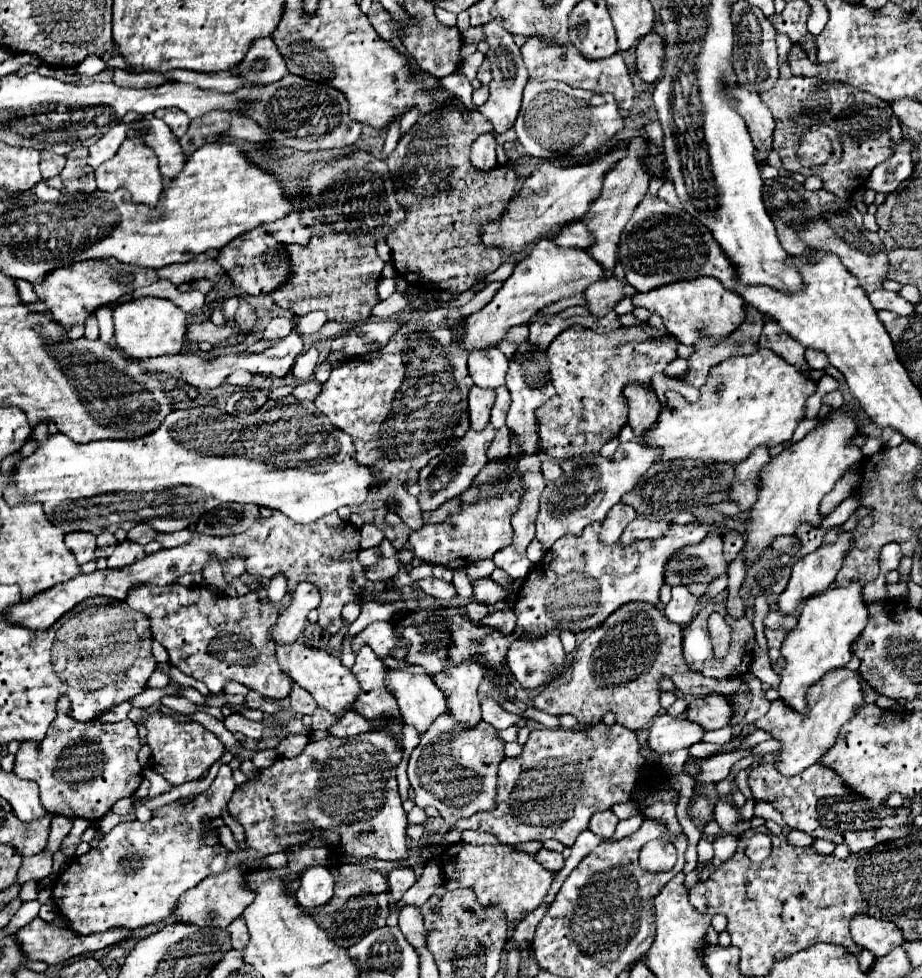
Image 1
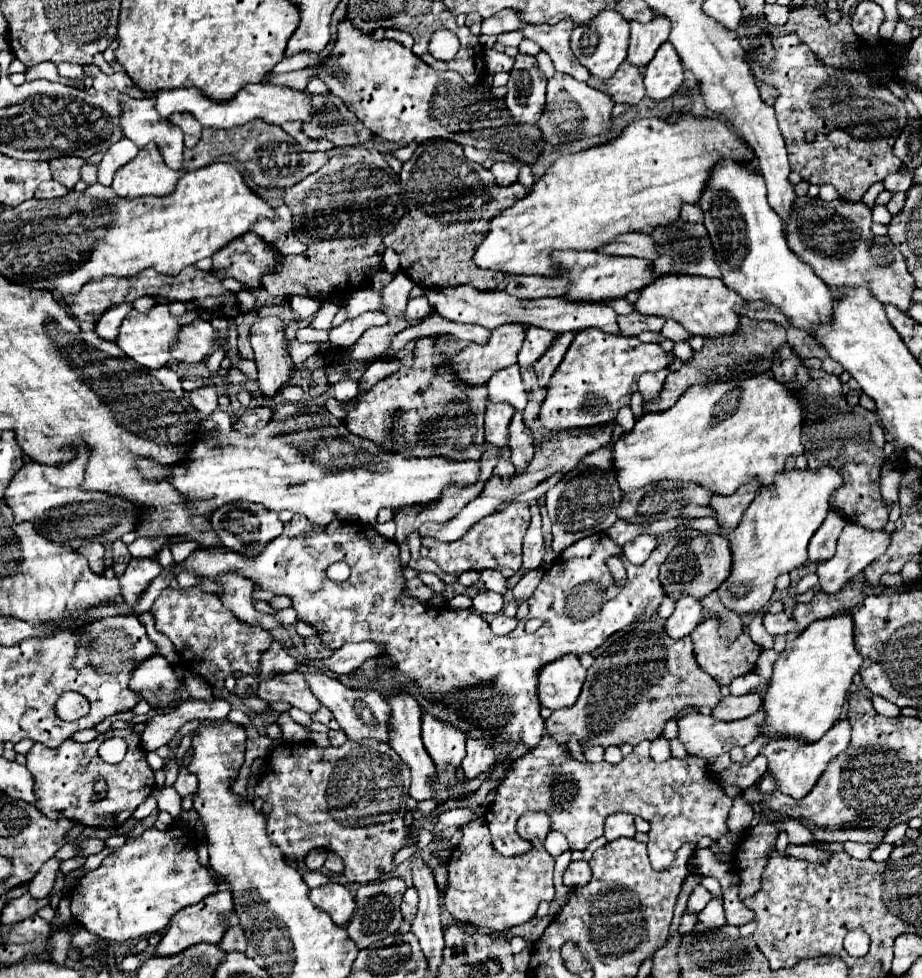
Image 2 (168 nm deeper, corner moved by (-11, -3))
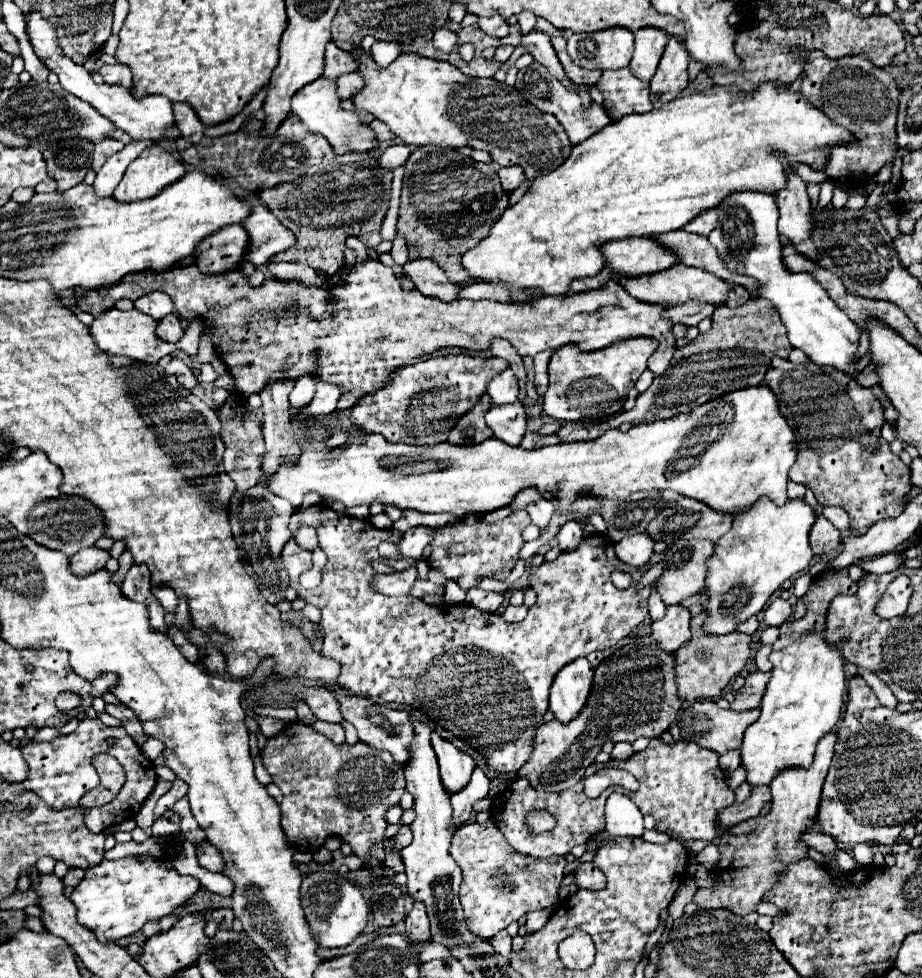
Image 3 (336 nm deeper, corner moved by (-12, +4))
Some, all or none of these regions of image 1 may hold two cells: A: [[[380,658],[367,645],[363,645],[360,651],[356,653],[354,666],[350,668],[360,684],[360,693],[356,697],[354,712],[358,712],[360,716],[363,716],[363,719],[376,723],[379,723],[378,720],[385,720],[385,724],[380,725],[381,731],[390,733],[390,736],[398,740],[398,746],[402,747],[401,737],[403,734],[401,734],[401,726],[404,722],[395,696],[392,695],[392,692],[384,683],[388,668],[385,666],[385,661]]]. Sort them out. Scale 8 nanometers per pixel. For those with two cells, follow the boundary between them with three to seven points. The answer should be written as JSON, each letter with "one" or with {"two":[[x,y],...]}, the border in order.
{"A":"one"}

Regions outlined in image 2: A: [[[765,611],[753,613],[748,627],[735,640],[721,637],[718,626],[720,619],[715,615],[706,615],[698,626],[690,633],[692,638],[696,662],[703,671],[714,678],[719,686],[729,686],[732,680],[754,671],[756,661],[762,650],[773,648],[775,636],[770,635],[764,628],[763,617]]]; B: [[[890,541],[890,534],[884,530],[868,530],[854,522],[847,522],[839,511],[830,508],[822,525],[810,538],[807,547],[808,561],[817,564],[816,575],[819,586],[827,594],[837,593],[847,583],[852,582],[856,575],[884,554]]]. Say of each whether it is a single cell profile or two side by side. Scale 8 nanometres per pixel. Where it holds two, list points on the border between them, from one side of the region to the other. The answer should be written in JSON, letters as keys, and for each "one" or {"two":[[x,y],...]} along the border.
{"A":{"two":[[746,629],[749,636],[763,649]]},"B":{"two":[[847,522],[837,536],[836,548],[831,557],[826,560],[819,560],[816,563]]}}

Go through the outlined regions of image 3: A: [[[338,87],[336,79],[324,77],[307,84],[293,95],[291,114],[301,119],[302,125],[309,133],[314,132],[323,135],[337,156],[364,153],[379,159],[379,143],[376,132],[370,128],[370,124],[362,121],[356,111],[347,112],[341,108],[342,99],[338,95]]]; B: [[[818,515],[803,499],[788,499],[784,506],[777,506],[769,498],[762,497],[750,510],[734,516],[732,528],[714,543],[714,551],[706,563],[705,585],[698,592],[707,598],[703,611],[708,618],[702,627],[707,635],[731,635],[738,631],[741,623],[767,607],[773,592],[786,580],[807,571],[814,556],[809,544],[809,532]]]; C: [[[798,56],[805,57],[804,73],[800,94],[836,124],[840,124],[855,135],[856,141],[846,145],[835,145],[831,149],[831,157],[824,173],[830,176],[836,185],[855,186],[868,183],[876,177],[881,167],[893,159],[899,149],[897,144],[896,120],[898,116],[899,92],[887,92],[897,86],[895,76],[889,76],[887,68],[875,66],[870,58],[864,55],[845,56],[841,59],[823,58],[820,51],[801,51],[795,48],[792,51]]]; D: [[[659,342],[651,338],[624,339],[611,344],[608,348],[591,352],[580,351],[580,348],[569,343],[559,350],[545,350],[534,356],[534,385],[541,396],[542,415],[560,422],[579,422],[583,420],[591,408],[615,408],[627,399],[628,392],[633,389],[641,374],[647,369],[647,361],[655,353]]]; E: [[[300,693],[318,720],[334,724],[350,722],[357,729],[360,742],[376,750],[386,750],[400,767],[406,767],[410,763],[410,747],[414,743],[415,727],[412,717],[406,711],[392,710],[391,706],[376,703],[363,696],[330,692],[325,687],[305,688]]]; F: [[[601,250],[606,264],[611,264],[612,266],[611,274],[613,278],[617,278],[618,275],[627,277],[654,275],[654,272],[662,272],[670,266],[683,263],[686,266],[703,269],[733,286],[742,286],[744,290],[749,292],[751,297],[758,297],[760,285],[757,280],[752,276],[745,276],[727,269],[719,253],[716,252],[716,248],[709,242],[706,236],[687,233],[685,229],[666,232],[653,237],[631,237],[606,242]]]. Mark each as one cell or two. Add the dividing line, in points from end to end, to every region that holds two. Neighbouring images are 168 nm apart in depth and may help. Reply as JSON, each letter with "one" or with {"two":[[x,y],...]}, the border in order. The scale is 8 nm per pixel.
{"A":"one","B":"one","C":"one","D":{"two":[[553,351],[547,364],[547,388],[541,397]]},"E":{"two":[[333,692],[339,706],[344,720]]},"F":{"two":[[651,237],[657,238],[666,245],[680,262]]}}

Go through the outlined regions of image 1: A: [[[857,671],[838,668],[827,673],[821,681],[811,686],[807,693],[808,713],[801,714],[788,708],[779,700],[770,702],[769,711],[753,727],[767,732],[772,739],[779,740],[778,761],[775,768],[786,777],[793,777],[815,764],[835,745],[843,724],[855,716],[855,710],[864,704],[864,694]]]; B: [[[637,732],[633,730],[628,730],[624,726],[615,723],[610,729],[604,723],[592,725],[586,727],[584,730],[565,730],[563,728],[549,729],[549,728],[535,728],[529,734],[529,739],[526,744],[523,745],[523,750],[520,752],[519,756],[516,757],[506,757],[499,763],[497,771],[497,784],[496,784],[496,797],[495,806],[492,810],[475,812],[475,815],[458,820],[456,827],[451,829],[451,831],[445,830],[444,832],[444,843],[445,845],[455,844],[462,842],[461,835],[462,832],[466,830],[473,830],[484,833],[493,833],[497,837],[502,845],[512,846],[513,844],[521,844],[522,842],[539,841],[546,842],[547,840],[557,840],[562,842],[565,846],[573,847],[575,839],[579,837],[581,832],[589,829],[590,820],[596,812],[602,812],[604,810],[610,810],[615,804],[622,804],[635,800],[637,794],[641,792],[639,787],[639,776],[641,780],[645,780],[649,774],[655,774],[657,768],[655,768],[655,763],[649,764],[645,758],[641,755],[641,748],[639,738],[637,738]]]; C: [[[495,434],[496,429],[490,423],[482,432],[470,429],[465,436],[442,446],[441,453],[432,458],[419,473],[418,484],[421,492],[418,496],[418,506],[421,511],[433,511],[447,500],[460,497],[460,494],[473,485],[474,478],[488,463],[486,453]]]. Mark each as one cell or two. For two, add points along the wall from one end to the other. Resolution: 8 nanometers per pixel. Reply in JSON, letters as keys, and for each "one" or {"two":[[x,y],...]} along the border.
{"A":"one","B":"one","C":"one"}

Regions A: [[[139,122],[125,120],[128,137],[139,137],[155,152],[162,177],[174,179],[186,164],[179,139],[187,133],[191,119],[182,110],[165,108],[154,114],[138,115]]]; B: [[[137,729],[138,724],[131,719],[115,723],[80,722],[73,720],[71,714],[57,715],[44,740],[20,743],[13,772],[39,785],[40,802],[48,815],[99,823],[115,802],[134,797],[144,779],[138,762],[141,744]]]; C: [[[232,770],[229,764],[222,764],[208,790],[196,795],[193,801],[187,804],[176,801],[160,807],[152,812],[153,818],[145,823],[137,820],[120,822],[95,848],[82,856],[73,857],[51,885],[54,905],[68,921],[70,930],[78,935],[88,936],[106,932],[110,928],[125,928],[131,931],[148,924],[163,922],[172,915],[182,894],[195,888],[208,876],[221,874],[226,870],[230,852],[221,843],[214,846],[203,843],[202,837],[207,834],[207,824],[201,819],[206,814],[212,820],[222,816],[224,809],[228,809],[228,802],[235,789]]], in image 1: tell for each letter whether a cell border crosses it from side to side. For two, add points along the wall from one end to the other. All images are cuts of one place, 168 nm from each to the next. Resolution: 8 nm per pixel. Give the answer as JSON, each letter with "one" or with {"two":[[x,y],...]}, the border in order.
{"A":{"two":[[153,115],[159,118],[178,139]]},"B":"one","C":"one"}

